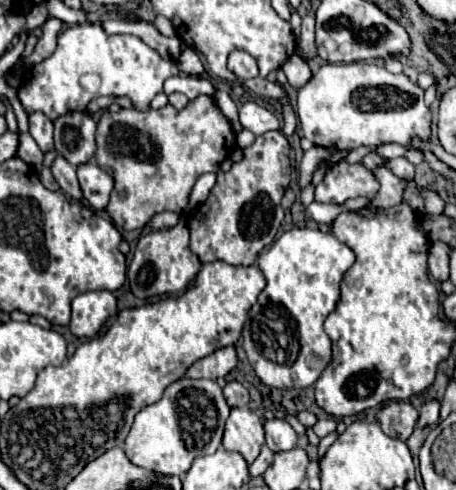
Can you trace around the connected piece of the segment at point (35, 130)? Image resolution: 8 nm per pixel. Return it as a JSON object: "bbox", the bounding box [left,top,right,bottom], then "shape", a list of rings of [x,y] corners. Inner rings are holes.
{"bbox":[30,112,54,153],"shape":[[[42,112],[30,114],[30,136],[38,142],[41,140],[39,147],[44,153],[54,149],[54,124]]]}

